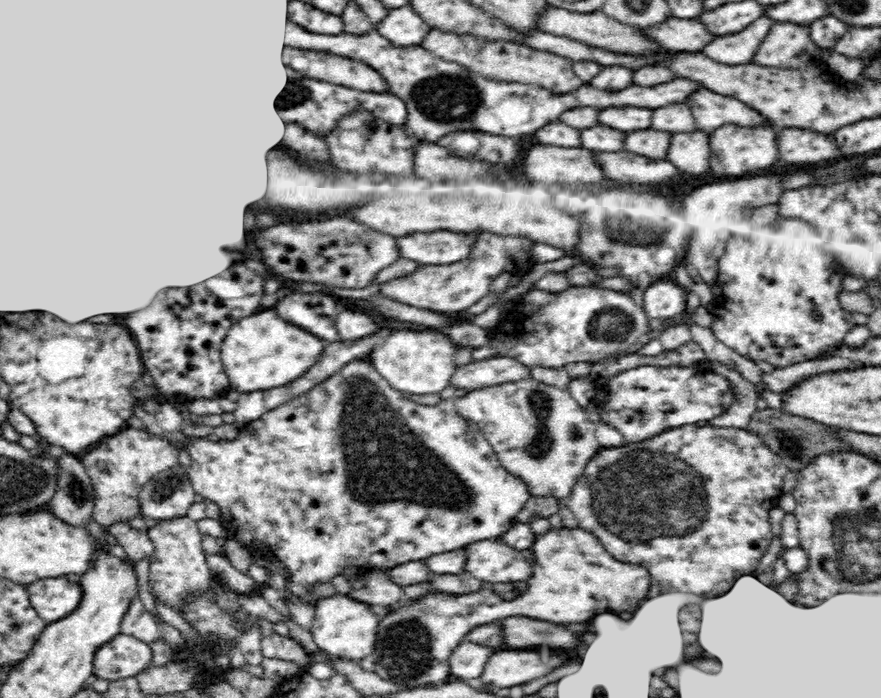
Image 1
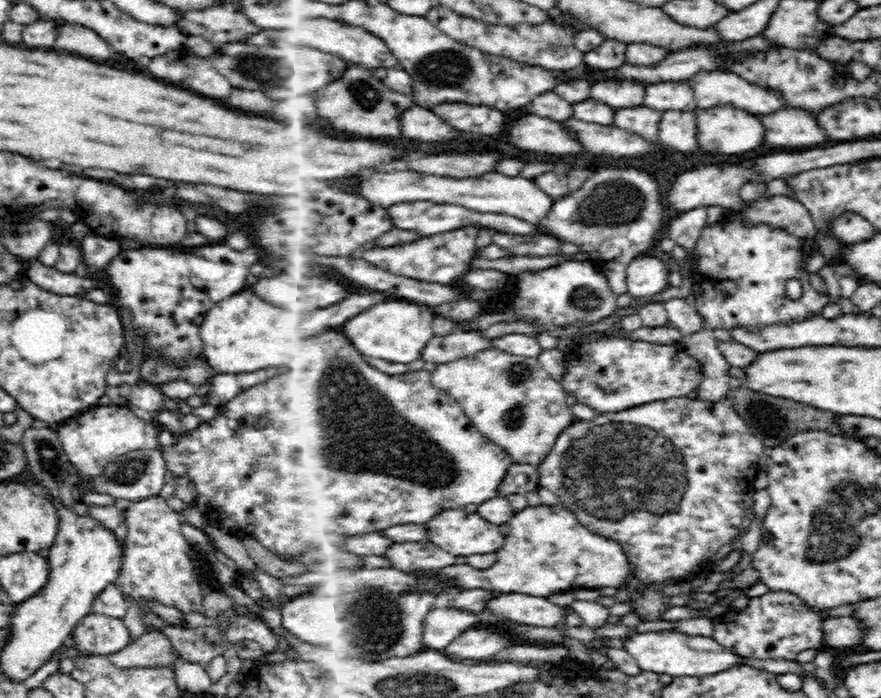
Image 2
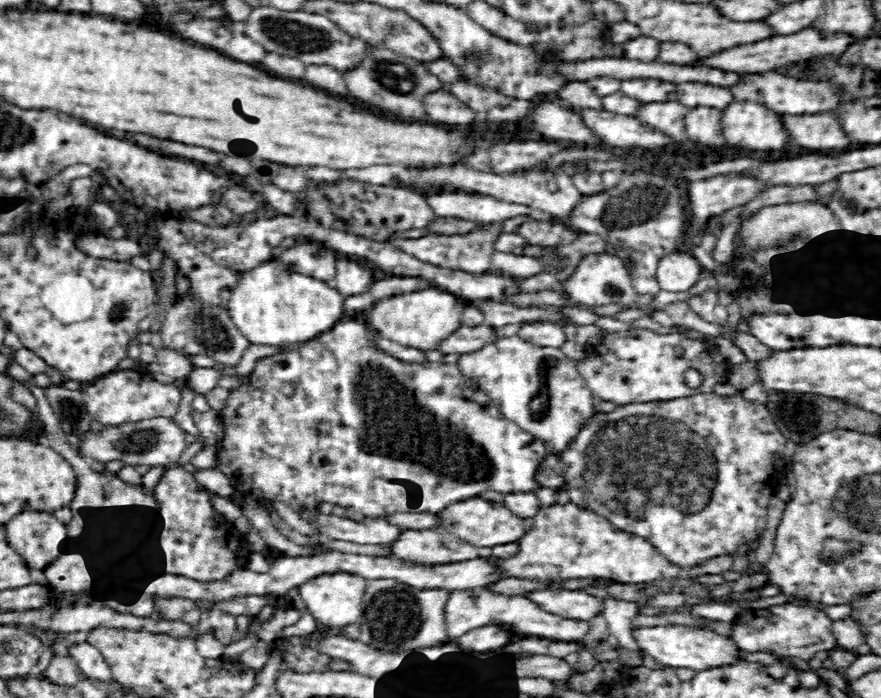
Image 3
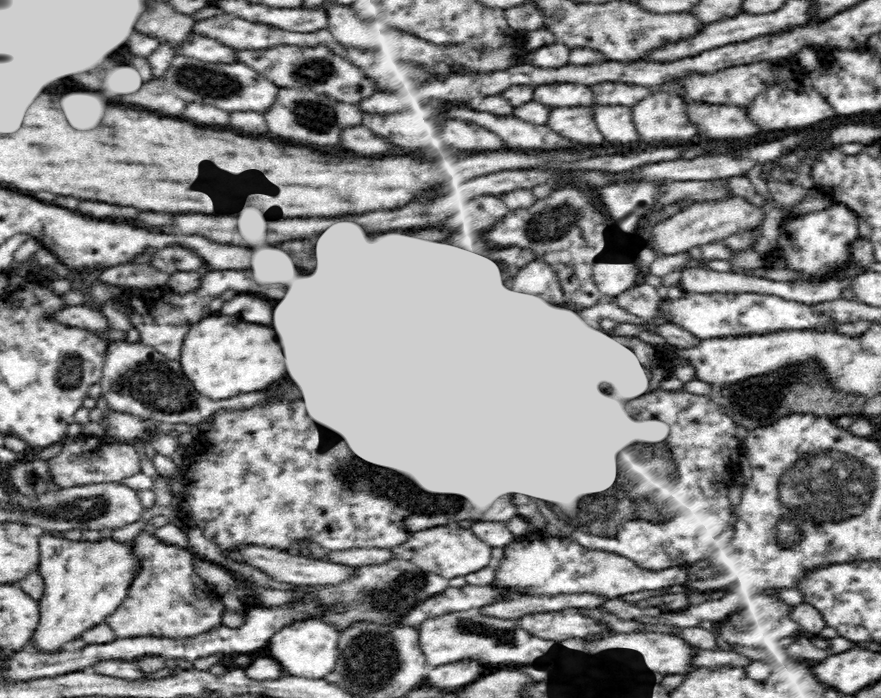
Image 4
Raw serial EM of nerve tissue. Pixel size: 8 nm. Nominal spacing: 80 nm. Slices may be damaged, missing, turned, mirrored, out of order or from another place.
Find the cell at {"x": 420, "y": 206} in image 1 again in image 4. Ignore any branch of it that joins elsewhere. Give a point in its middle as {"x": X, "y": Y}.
{"x": 482, "y": 213}

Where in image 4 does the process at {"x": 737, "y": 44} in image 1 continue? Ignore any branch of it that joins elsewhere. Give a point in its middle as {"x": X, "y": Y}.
{"x": 726, "y": 2}

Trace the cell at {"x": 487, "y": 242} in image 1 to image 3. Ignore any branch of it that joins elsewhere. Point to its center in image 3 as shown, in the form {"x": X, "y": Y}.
{"x": 474, "y": 253}

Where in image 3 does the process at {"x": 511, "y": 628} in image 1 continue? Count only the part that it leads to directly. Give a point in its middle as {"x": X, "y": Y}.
{"x": 567, "y": 603}

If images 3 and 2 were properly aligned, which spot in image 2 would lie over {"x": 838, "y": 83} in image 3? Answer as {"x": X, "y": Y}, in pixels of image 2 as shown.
{"x": 801, "y": 82}

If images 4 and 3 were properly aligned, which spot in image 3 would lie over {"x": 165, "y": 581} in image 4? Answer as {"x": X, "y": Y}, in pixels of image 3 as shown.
{"x": 193, "y": 522}

